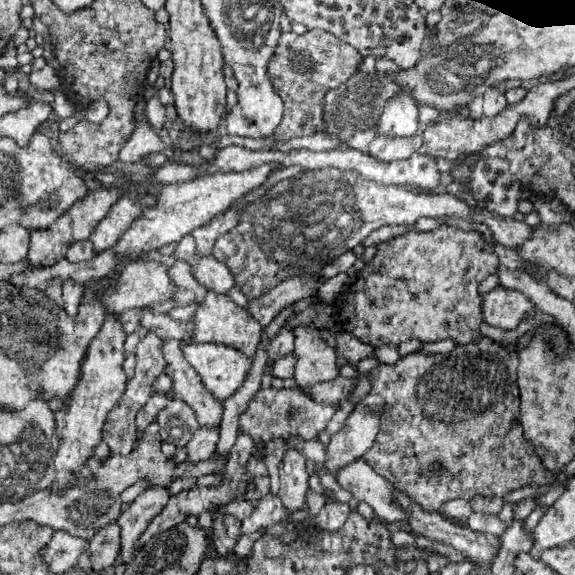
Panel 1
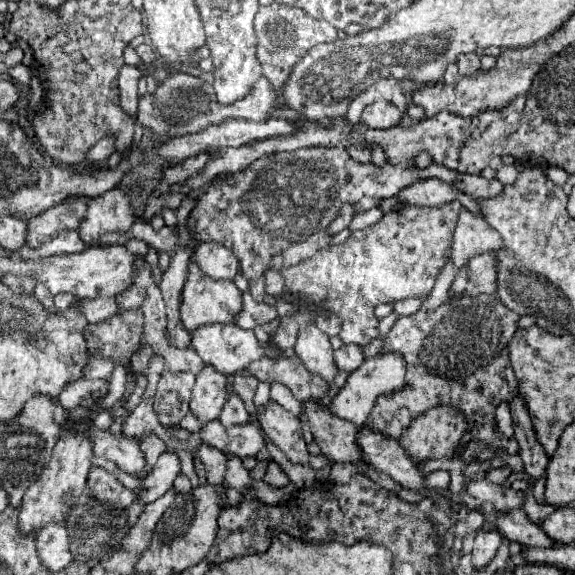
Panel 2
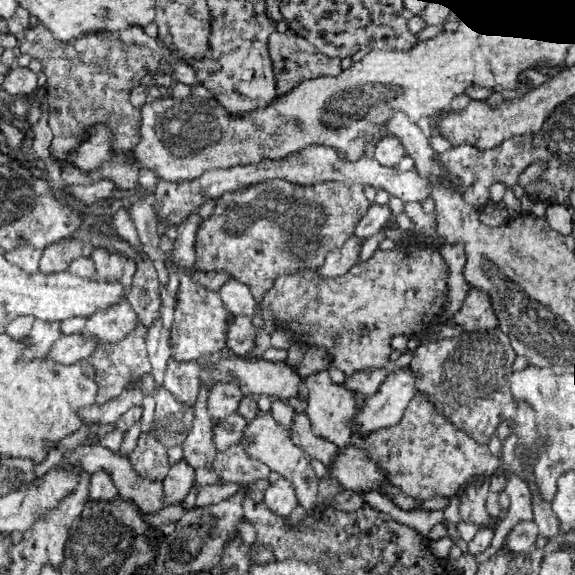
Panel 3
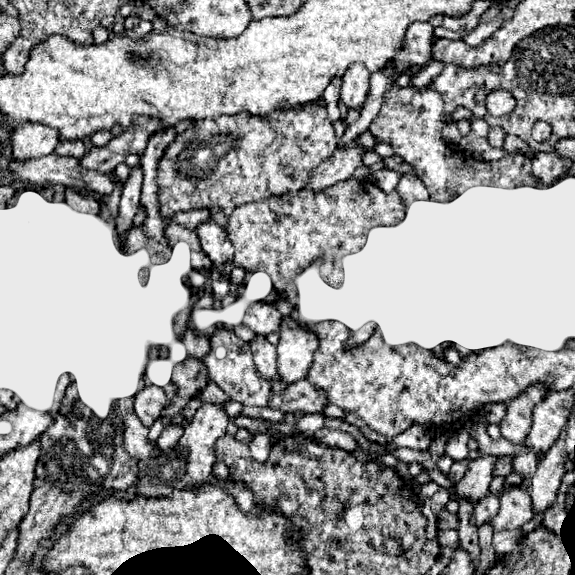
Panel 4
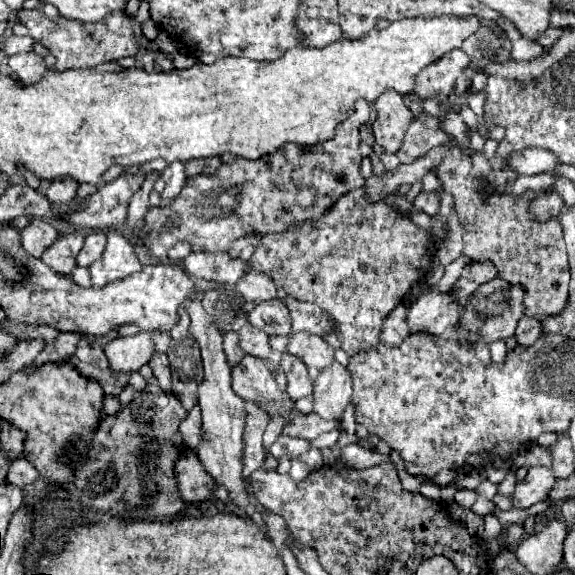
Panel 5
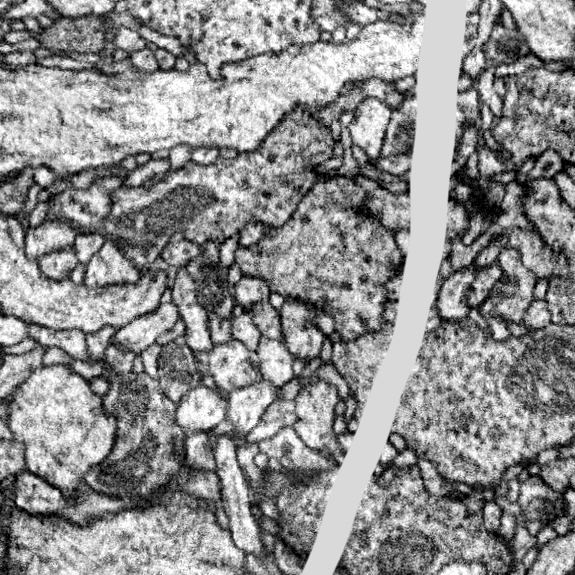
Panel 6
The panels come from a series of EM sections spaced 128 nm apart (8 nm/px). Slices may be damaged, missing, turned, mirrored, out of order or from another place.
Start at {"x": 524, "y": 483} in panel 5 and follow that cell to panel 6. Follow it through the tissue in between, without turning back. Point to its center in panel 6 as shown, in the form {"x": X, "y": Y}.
{"x": 556, "y": 476}

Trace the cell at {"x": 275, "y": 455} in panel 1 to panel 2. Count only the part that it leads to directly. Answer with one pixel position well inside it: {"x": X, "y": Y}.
{"x": 262, "y": 396}

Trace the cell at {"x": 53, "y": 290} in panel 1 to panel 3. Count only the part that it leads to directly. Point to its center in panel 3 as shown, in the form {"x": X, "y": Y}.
{"x": 44, "y": 335}

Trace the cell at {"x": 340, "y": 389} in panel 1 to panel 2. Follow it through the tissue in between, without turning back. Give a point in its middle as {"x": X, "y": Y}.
{"x": 349, "y": 358}

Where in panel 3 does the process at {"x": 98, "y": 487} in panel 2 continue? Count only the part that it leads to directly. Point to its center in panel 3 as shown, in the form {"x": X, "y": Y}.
{"x": 102, "y": 490}

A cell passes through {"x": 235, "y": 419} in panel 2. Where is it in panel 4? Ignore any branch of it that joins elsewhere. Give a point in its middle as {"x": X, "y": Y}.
{"x": 191, "y": 346}

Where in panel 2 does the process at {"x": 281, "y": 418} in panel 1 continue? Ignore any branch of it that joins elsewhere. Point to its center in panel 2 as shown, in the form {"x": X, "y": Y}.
{"x": 291, "y": 372}

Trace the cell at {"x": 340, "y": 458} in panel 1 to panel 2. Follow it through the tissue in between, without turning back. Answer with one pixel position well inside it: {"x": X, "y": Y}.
{"x": 379, "y": 374}

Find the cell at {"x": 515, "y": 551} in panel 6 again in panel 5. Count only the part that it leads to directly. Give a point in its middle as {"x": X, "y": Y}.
{"x": 481, "y": 506}

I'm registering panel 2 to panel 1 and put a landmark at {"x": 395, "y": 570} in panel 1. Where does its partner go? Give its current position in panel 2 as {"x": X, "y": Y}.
{"x": 396, "y": 540}

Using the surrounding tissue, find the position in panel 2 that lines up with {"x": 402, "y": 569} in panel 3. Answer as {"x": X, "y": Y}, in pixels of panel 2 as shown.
{"x": 405, "y": 534}

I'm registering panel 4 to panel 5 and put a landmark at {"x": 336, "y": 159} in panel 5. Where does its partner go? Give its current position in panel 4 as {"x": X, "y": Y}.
{"x": 306, "y": 127}

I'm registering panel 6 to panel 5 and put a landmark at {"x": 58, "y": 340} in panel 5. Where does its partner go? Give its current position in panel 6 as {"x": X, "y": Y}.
{"x": 45, "y": 337}

